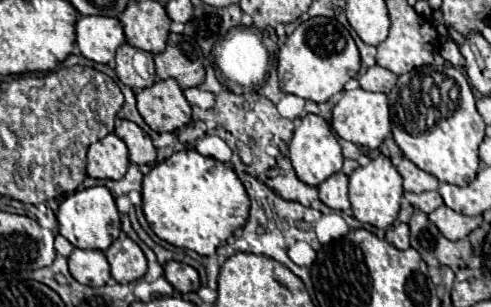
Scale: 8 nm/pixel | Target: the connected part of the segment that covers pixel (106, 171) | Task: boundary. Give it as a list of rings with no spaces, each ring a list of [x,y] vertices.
[[[114,133],[106,135],[102,141],[88,147],[86,159],[88,177],[118,181],[126,175],[128,165],[130,165],[128,149],[124,141],[118,139]]]

